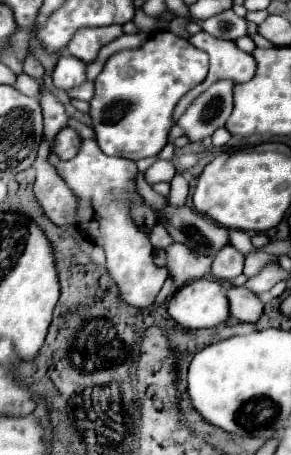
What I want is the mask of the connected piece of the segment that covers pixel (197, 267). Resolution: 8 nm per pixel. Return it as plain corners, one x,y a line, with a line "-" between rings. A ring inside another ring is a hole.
174,243
166,249
168,255
168,271
176,281
176,287
182,287
188,281
200,279
210,271
212,259
206,255
198,255
188,247

